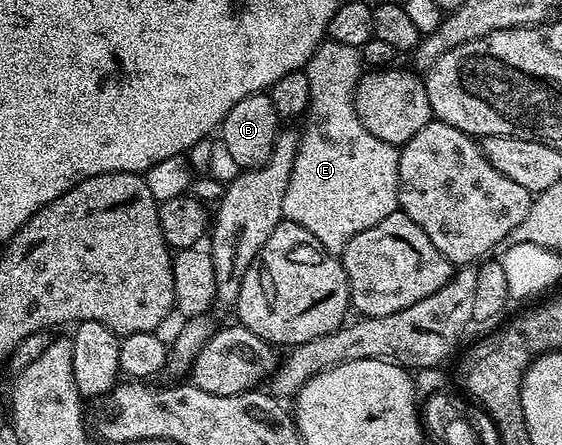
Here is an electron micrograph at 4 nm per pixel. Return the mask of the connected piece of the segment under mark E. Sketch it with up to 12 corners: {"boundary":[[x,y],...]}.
{"boundary":[[327,38],[283,216],[340,253],[398,205],[399,148],[354,111],[361,50]]}

